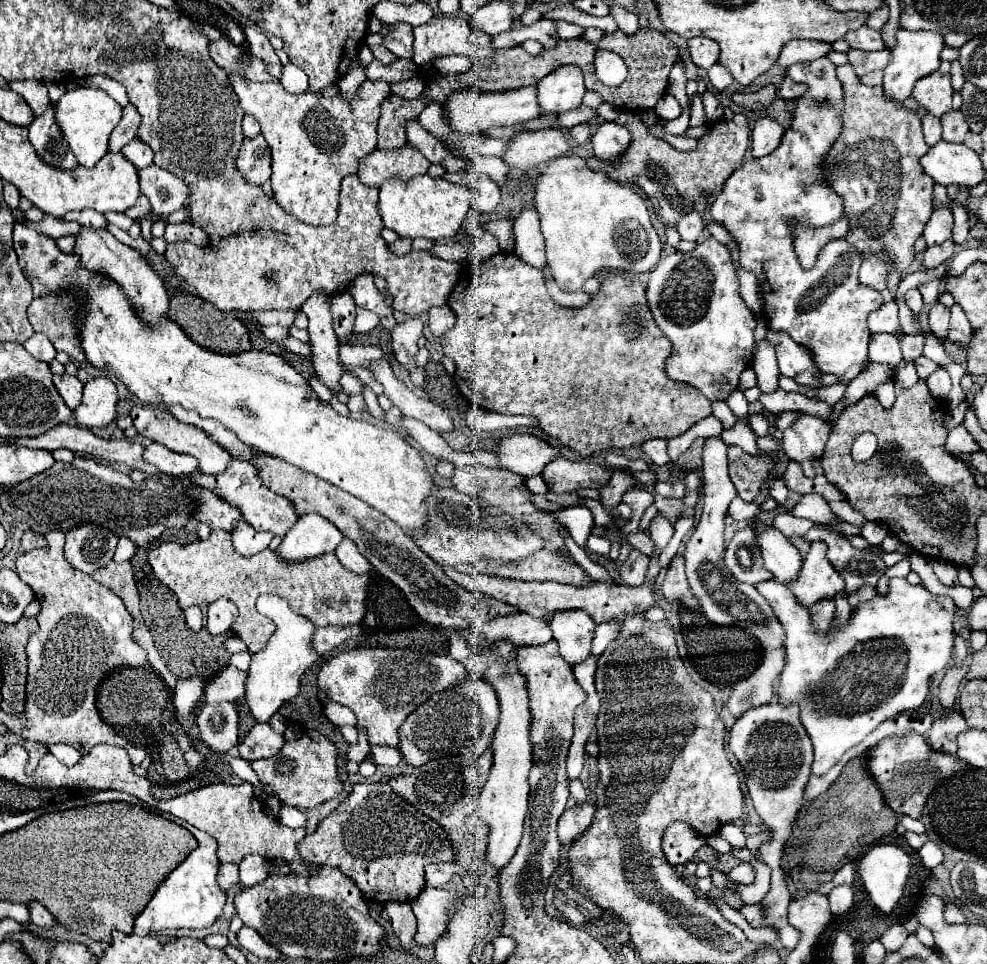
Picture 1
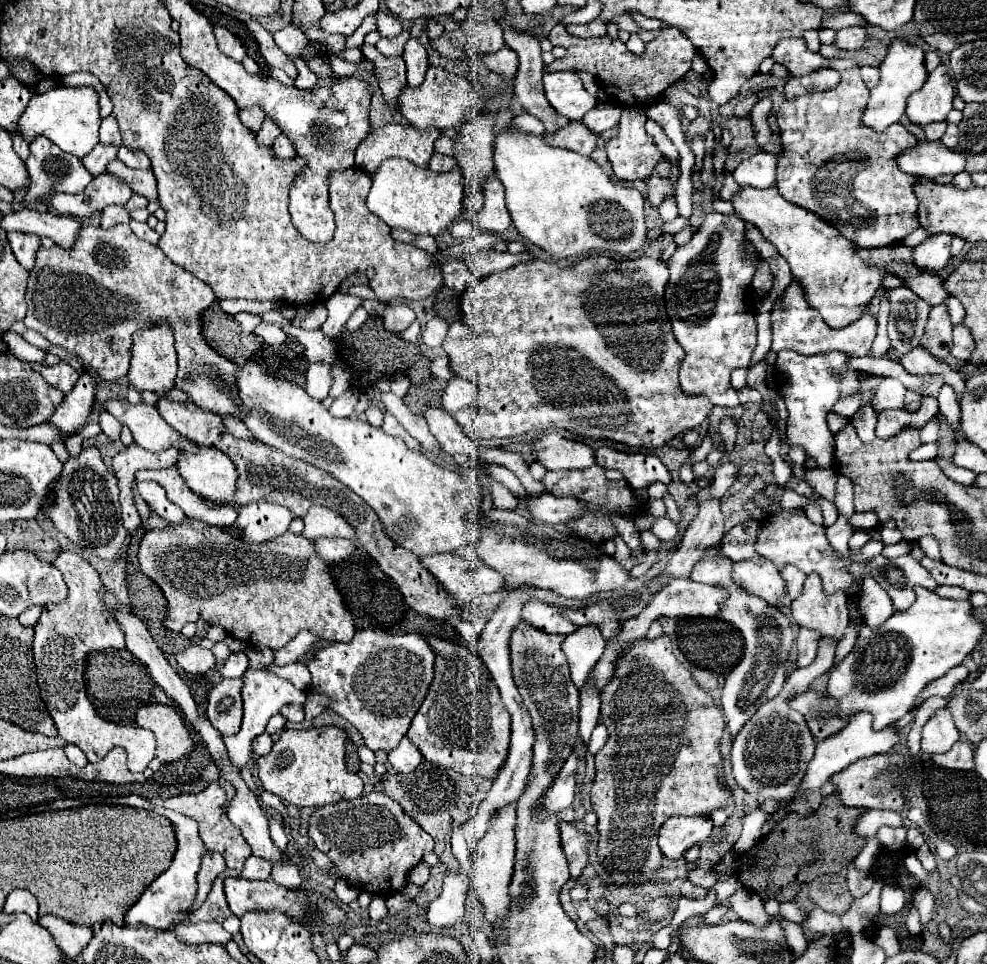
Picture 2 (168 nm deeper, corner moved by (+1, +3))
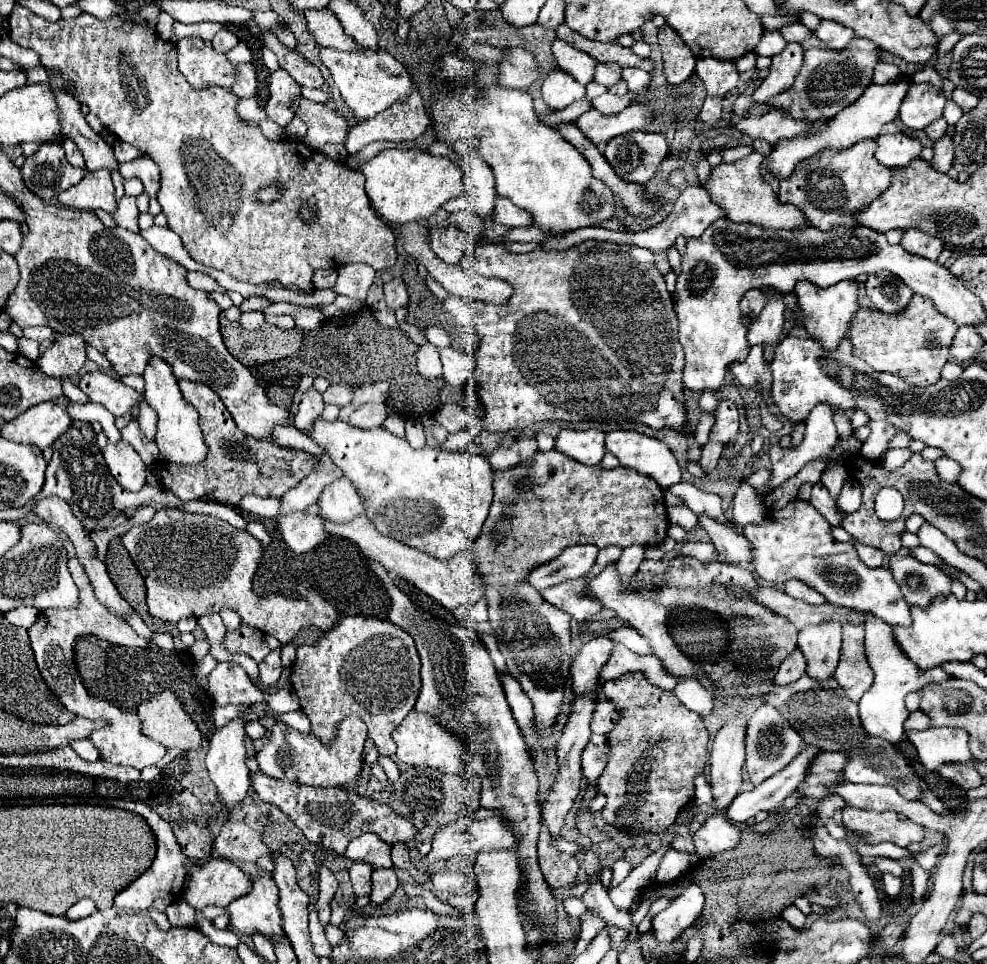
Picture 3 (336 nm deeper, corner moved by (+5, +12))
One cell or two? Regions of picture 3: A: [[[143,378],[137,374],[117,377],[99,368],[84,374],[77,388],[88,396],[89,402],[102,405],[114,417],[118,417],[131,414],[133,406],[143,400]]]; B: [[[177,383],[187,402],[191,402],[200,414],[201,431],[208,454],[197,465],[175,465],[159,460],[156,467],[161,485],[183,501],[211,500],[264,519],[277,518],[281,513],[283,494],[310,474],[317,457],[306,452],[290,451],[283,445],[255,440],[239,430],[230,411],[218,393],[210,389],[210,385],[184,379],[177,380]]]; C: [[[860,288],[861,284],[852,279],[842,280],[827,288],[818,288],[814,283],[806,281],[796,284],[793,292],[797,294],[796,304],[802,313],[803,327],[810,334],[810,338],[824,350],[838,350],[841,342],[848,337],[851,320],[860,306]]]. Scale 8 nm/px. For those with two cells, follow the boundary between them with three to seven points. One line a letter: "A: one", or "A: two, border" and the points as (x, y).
A: two, border (119, 377), (125, 385), (132, 387), (142, 394)
B: two, border (281, 497), (262, 497), (260, 495), (247, 494), (238, 503), (238, 507)
C: one

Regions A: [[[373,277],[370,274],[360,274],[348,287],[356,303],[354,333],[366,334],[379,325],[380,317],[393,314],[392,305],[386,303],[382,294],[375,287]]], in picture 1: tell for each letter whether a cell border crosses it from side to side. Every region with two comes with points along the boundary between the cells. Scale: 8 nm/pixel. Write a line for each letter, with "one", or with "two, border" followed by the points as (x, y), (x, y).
A: two, border (356, 307), (366, 308), (380, 316)

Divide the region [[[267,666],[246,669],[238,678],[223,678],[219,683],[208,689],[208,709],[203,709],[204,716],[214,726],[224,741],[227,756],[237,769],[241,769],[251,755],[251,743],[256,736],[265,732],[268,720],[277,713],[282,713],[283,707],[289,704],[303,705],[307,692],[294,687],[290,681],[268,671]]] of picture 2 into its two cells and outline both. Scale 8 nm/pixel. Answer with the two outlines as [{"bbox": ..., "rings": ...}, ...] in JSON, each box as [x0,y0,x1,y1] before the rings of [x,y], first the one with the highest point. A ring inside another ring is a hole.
[{"bbox":[222,666,307,770],"rings":[[[267,666],[257,669],[249,668],[242,674],[241,696],[243,717],[240,731],[235,733],[235,735],[222,736],[227,749],[227,756],[239,770],[249,761],[248,759],[250,759],[251,755],[253,755],[251,743],[256,736],[265,732],[270,717],[277,713],[282,713],[285,705],[303,705],[307,698],[307,692],[297,689],[290,681],[279,677],[266,668]]]},{"bbox":[204,678,243,736],"rings":[[[223,678],[208,689],[208,709],[204,716],[222,736],[235,735],[240,731],[243,717],[241,696],[242,678]]]}]

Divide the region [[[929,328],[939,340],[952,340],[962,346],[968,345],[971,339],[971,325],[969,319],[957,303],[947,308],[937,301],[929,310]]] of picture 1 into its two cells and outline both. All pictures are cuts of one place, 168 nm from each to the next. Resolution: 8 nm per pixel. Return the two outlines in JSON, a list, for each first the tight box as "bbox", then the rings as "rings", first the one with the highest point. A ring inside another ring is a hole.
[{"bbox":[929,301,950,340],"rings":[[[937,301],[931,305],[929,310],[929,328],[939,340],[948,339],[948,330],[950,328],[950,309]]]},{"bbox":[948,303,971,347],"rings":[[[956,303],[950,308],[948,339],[965,347],[971,339],[971,331],[969,319],[963,309]]]}]

